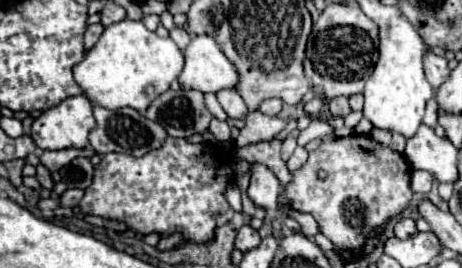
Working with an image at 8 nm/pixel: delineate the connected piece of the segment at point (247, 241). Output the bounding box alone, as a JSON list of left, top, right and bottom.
[235,226,261,252]

